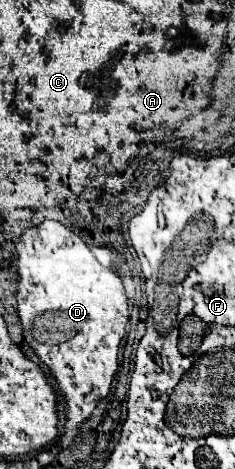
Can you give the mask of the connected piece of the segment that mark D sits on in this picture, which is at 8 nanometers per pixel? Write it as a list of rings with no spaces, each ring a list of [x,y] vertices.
[[[43,221],[41,225],[27,229],[17,243],[17,253],[17,309],[23,325],[23,337],[27,345],[35,349],[39,359],[49,365],[51,375],[67,399],[67,421],[59,443],[53,447],[57,453],[61,449],[67,449],[79,437],[81,425],[91,417],[95,401],[87,401],[87,395],[93,389],[109,393],[111,381],[119,369],[119,345],[125,335],[125,323],[129,319],[127,295],[117,271],[103,267],[95,259],[91,247],[59,221]]]

